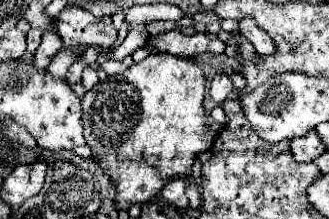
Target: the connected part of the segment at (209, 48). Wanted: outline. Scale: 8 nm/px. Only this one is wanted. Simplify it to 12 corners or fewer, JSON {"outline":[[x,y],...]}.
{"outline":[[179,30],[149,40],[163,52],[197,56],[221,54],[225,42],[207,34],[185,36]]}

